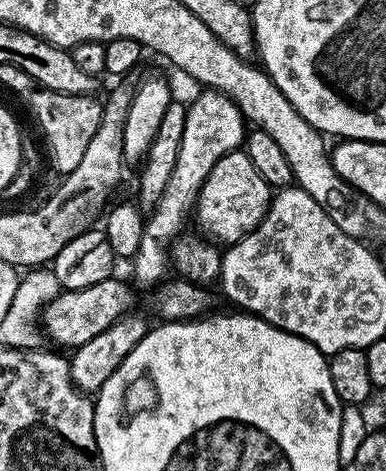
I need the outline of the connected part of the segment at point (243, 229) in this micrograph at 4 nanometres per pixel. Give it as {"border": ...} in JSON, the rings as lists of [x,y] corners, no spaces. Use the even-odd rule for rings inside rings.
{"border":[[[245,151],[223,155],[223,159],[219,159],[215,167],[211,167],[211,175],[207,175],[197,196],[195,217],[201,220],[200,232],[217,243],[232,243],[243,239],[248,233],[255,231],[255,227],[259,227],[269,209],[270,200],[270,186],[255,169]]]}

